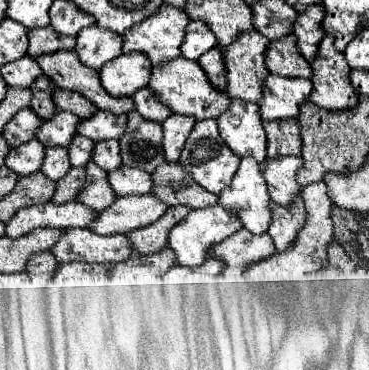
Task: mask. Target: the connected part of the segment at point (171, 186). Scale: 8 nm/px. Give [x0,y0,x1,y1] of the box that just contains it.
[151,162,217,208]

